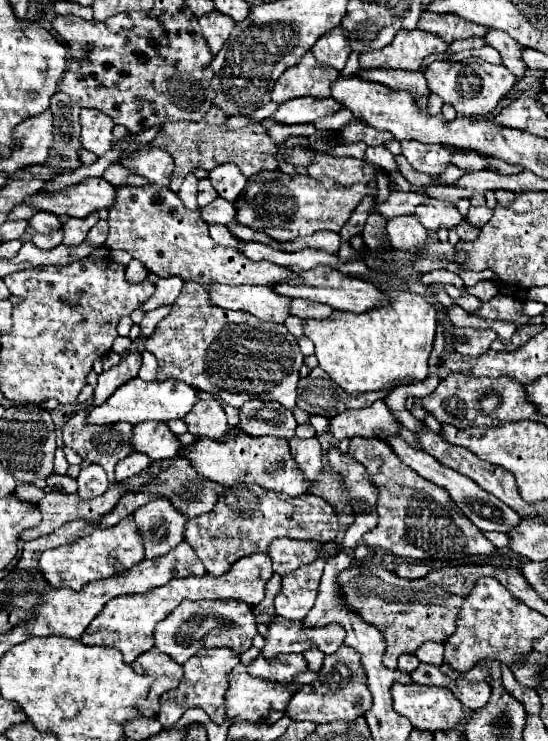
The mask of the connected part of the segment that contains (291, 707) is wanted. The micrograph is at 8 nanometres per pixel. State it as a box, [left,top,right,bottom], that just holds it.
[286,644,372,724]

